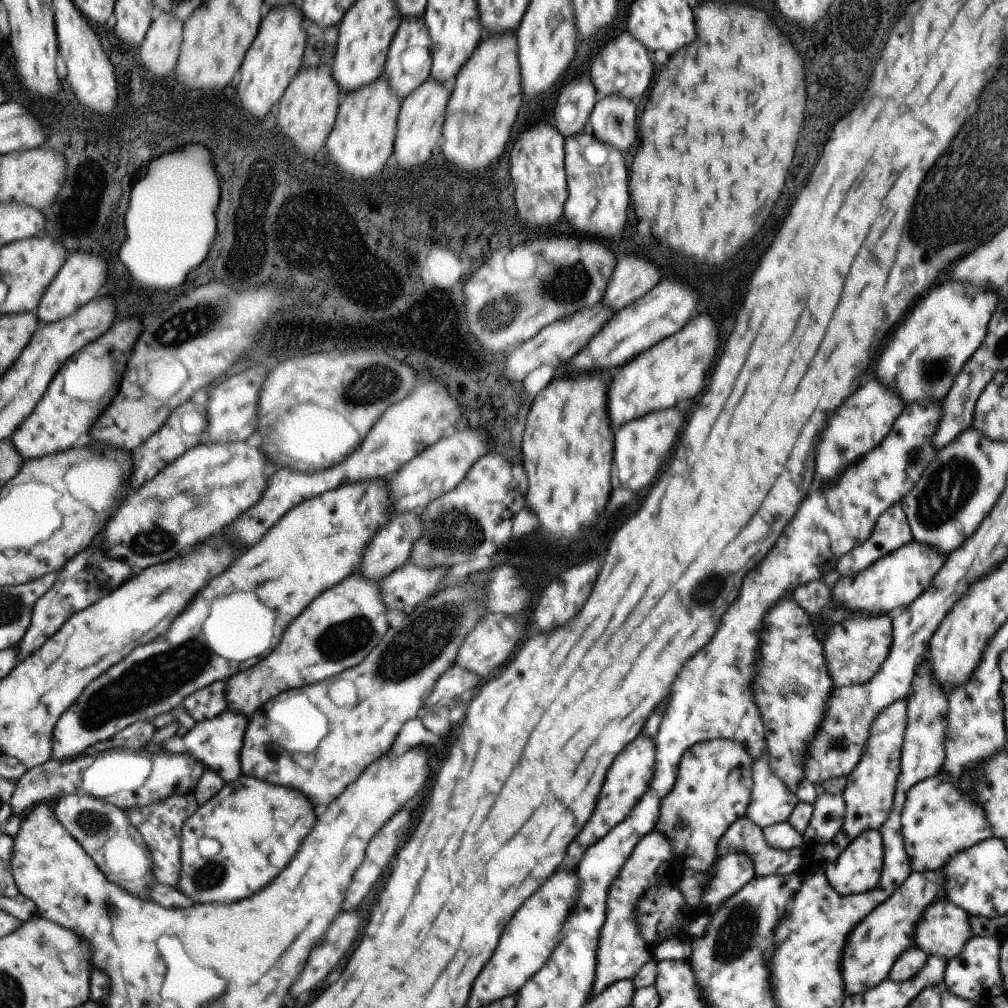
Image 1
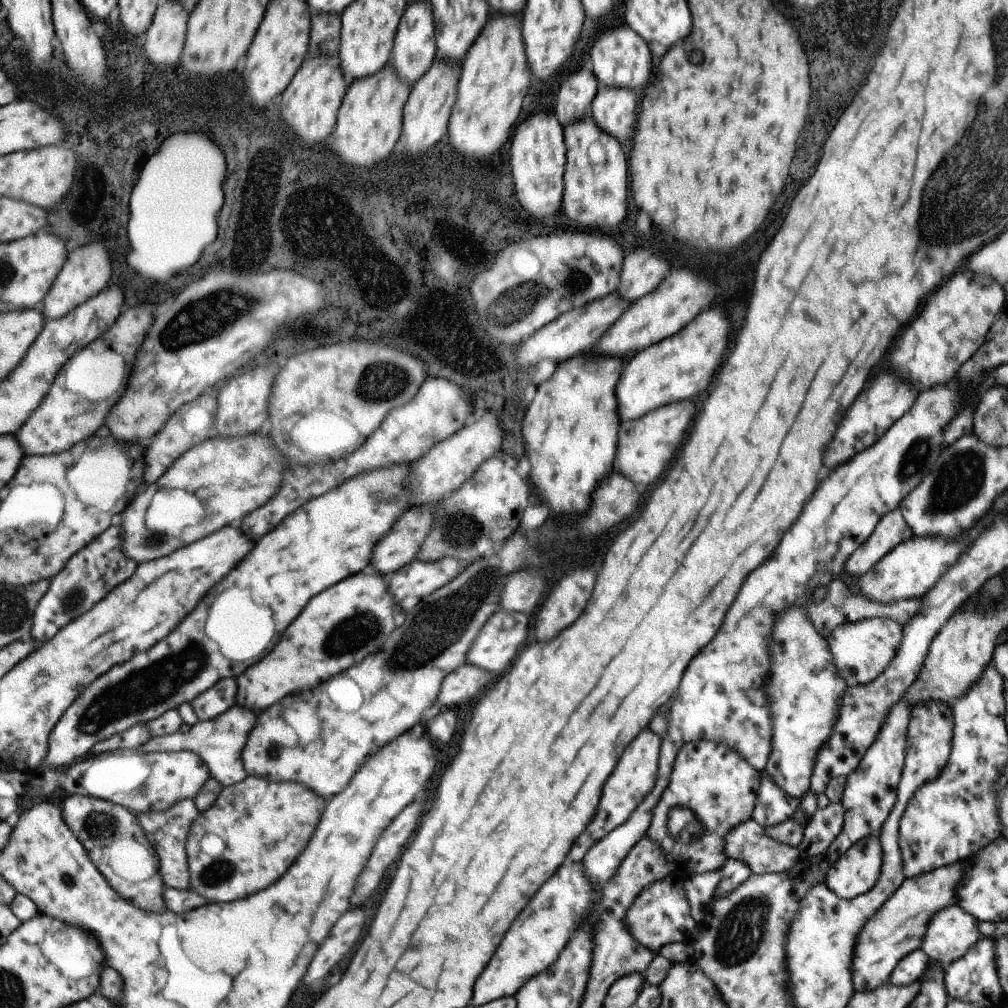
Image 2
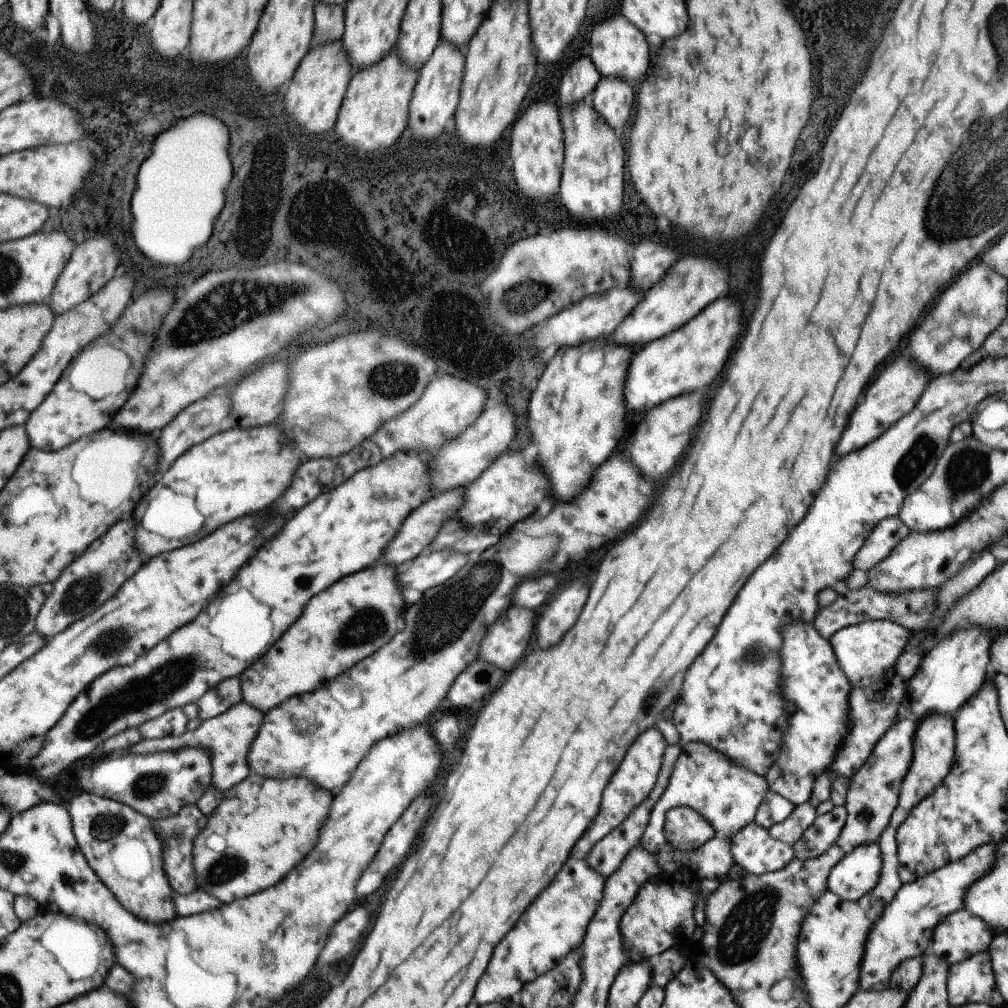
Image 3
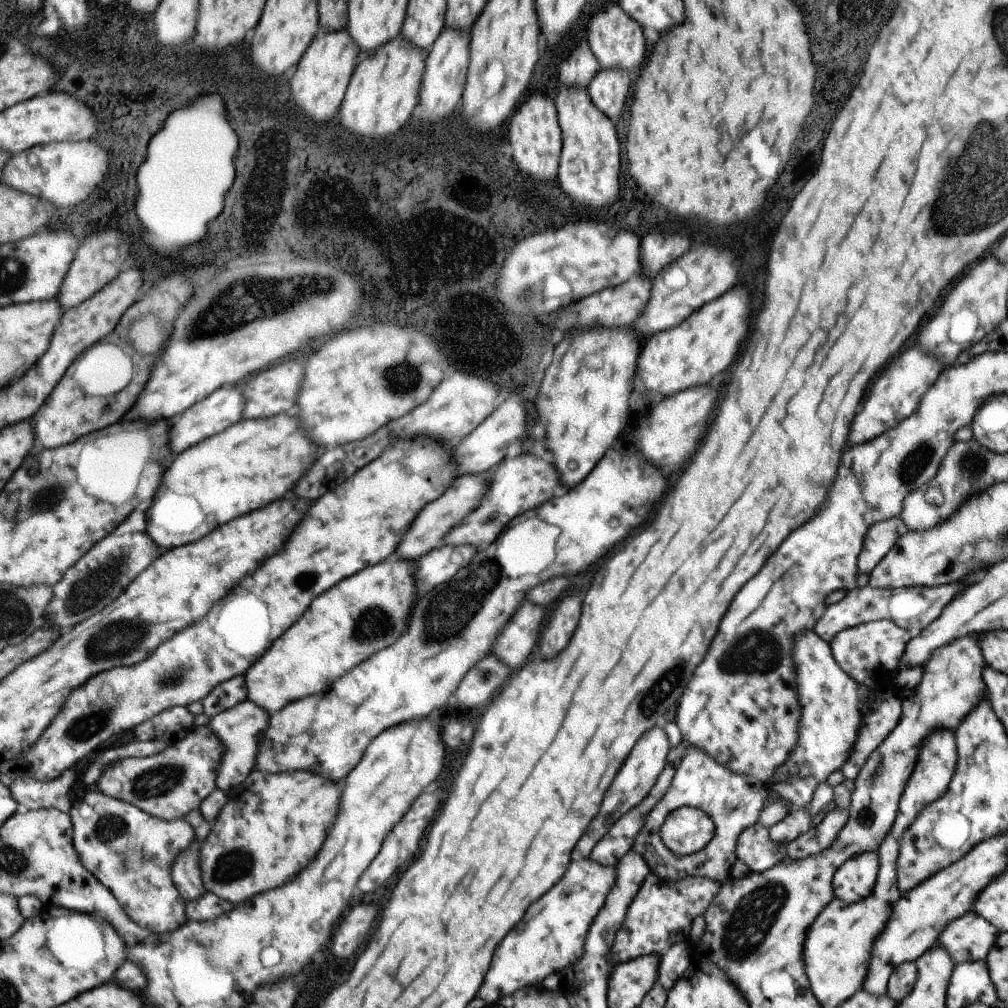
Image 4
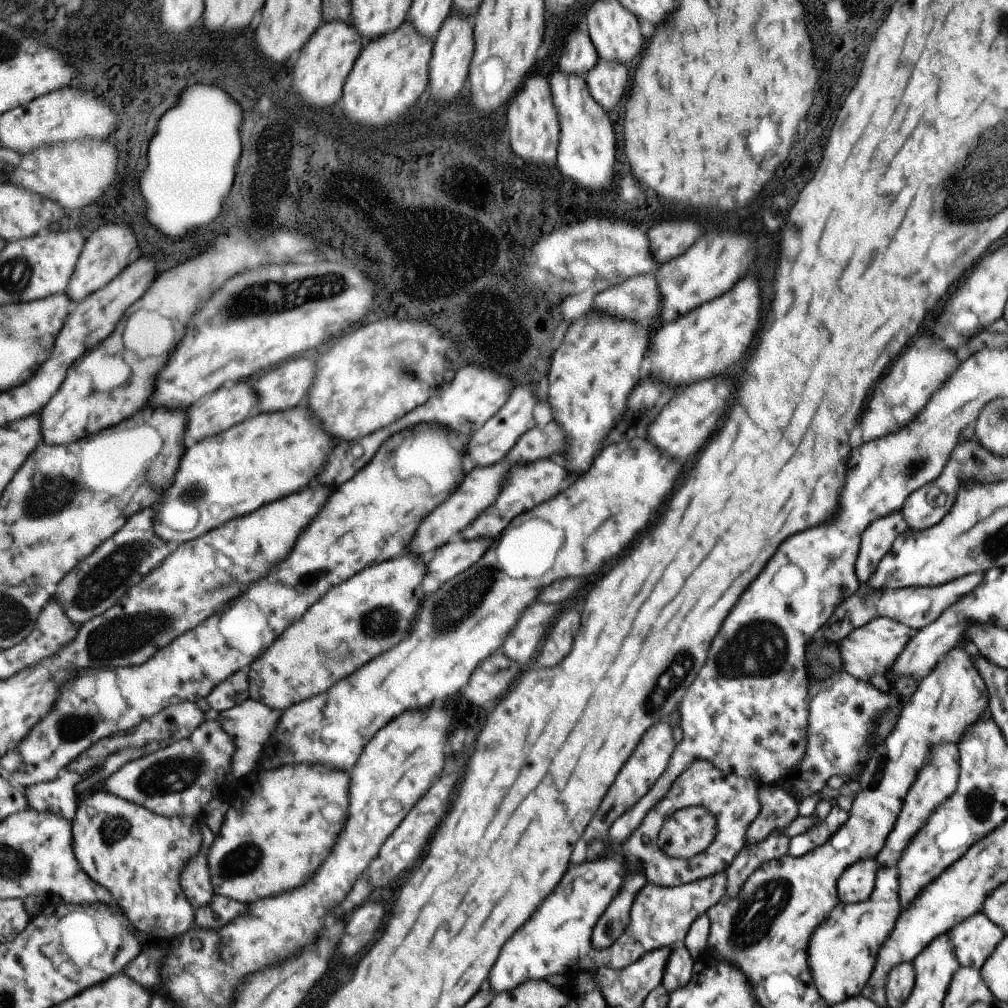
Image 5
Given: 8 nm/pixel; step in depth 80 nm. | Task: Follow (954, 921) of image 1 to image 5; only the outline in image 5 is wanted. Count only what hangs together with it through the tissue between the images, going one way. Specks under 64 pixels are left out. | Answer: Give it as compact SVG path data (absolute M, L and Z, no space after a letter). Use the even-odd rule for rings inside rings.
M976 913L953 926L945 936L960 966L980 970L1004 932L983 914Z

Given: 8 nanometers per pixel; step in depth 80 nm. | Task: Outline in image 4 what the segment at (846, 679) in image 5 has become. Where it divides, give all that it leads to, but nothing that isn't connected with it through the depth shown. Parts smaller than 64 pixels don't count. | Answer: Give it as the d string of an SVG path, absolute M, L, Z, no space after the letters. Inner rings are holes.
M812 631L794 637L791 656L796 666L796 689L798 690L800 704L798 741L796 747L790 753L790 757L774 770L774 774L765 785L768 790L771 790L771 795L789 802L791 806L789 810L796 811L809 804L817 784L825 782L831 772L841 769L847 762L850 752L854 748L859 727L862 724L860 706L868 702L871 690L849 678L834 661L829 644L821 640Z

